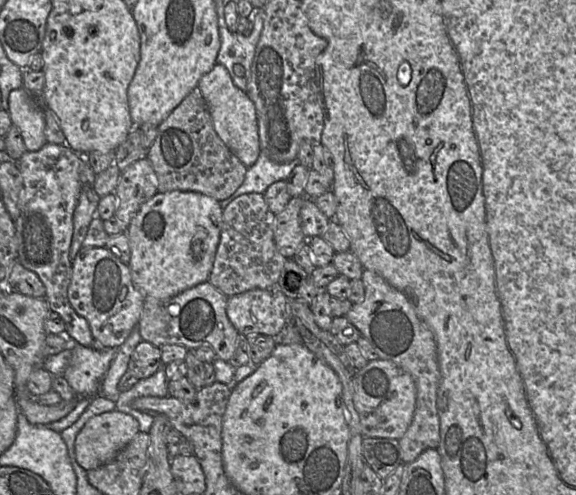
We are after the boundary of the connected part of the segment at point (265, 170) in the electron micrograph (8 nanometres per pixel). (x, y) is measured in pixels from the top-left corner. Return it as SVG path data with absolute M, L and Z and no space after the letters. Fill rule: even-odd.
M260 152L254 165L247 168L242 185L229 198L219 201L221 208L226 208L231 201L240 195L249 193L264 194L271 184L277 181L286 181L297 164L299 164L298 161L276 163L265 153Z

